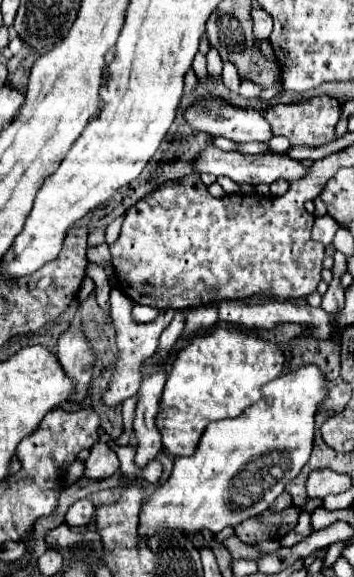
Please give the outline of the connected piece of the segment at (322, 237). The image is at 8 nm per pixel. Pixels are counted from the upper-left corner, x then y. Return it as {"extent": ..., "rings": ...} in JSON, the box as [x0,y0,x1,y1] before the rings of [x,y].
{"extent":[312,215,338,245],"rings":[[[324,215],[324,217],[316,217],[316,223],[314,223],[314,229],[312,229],[312,241],[318,241],[322,245],[330,245],[332,243],[332,237],[334,233],[338,231],[338,223],[330,217],[330,215]]]}

